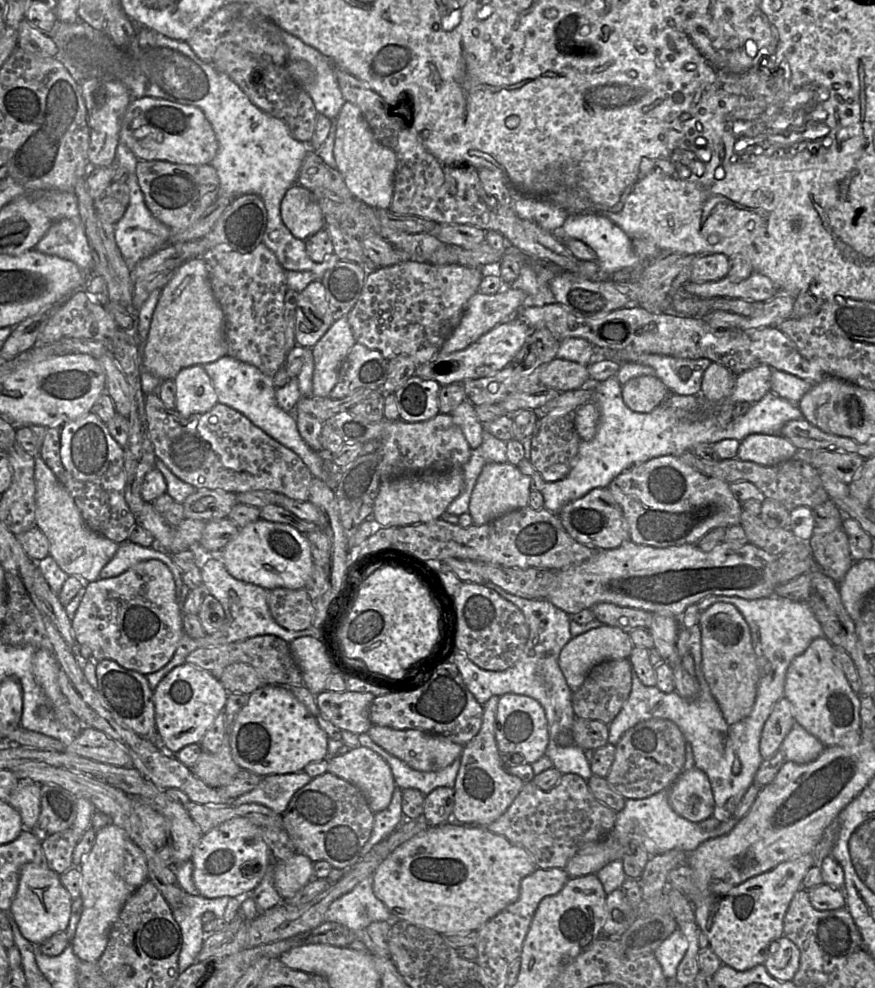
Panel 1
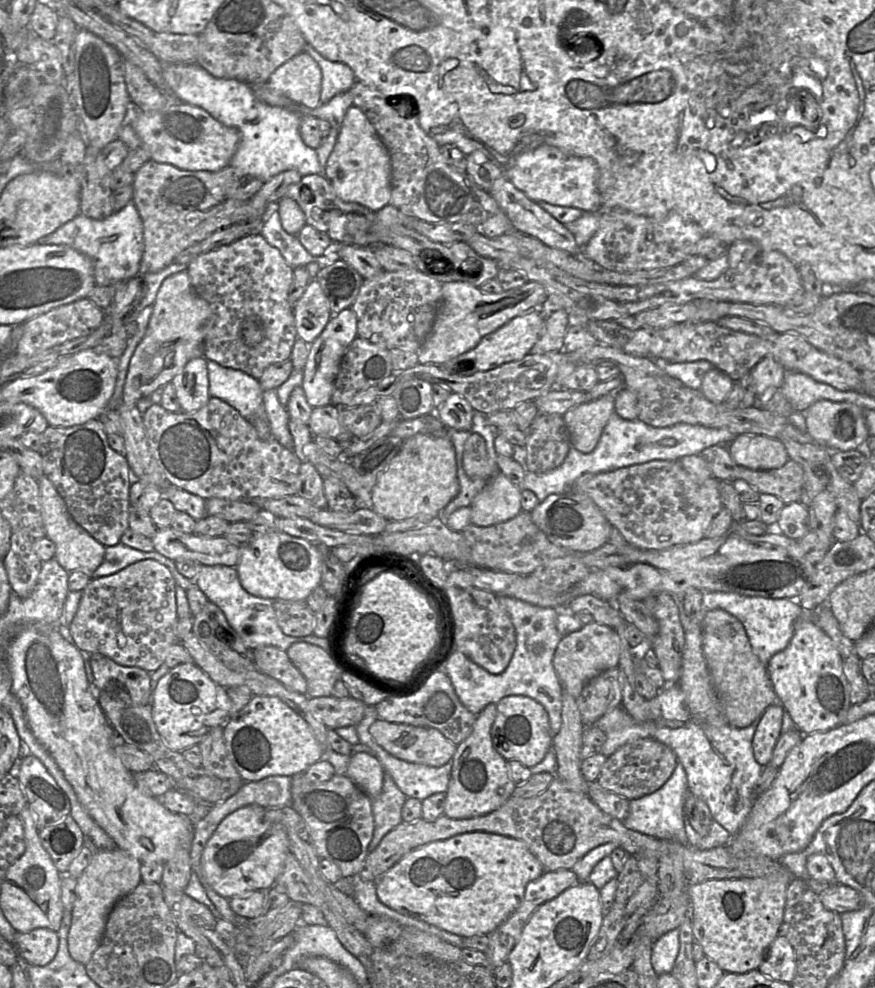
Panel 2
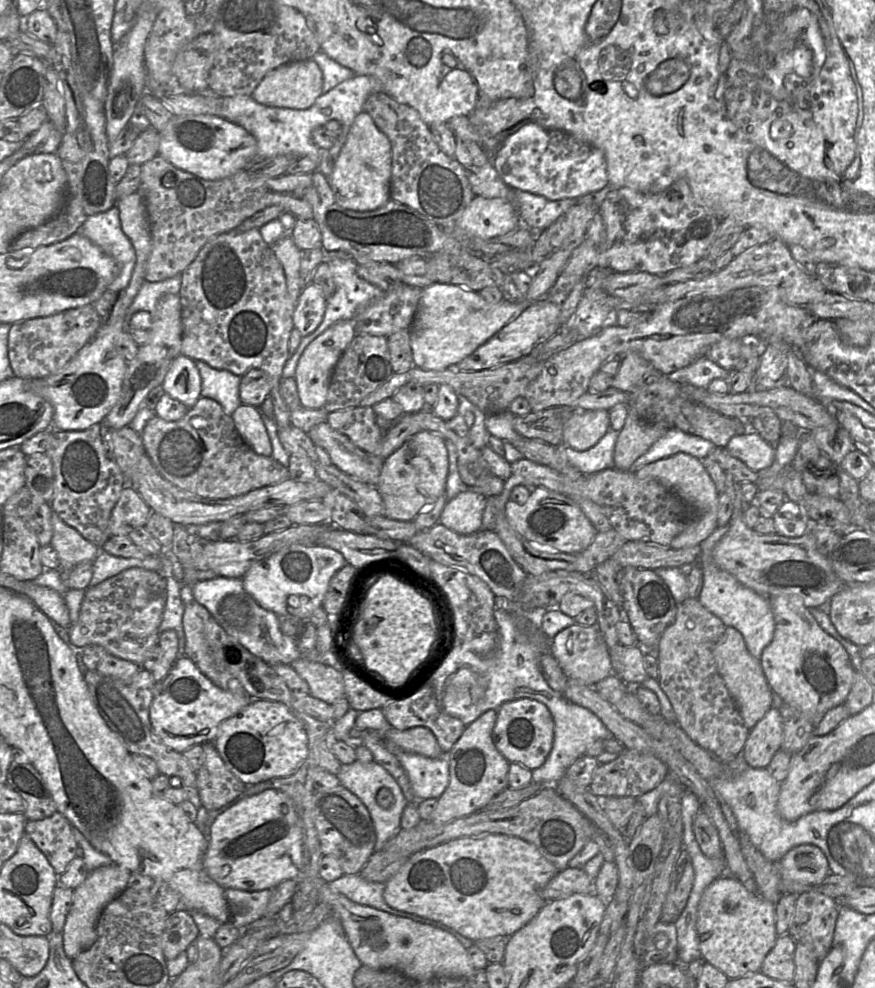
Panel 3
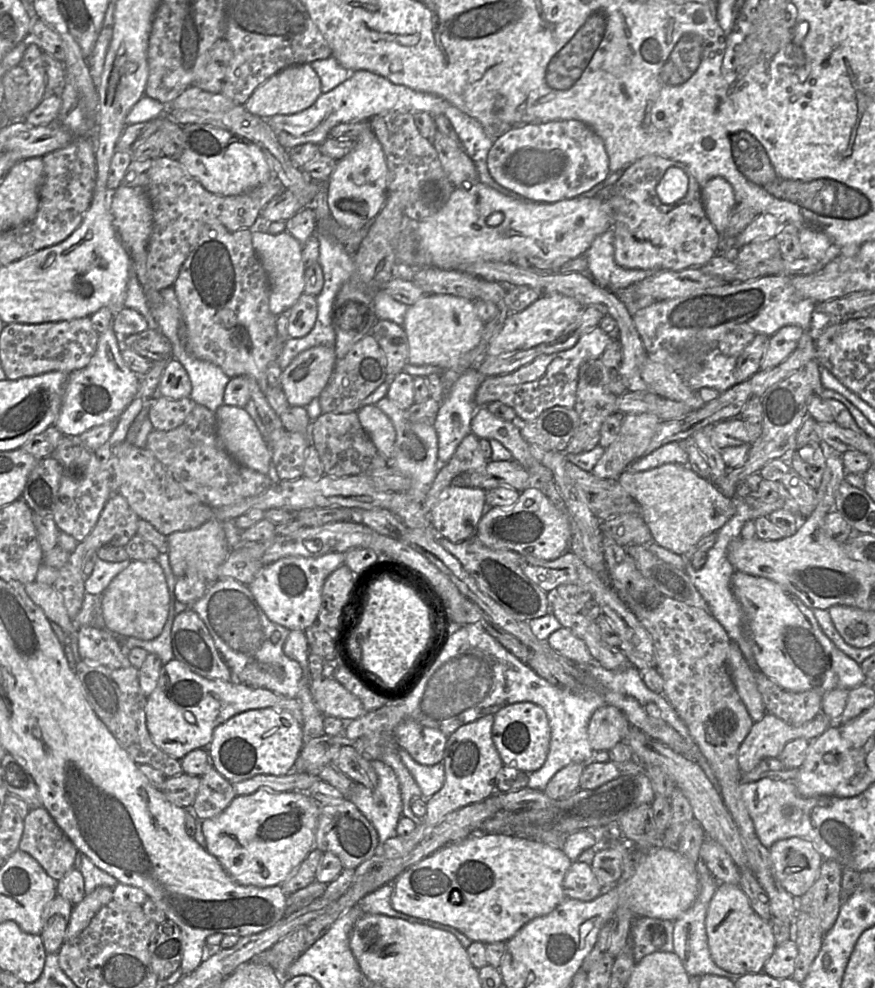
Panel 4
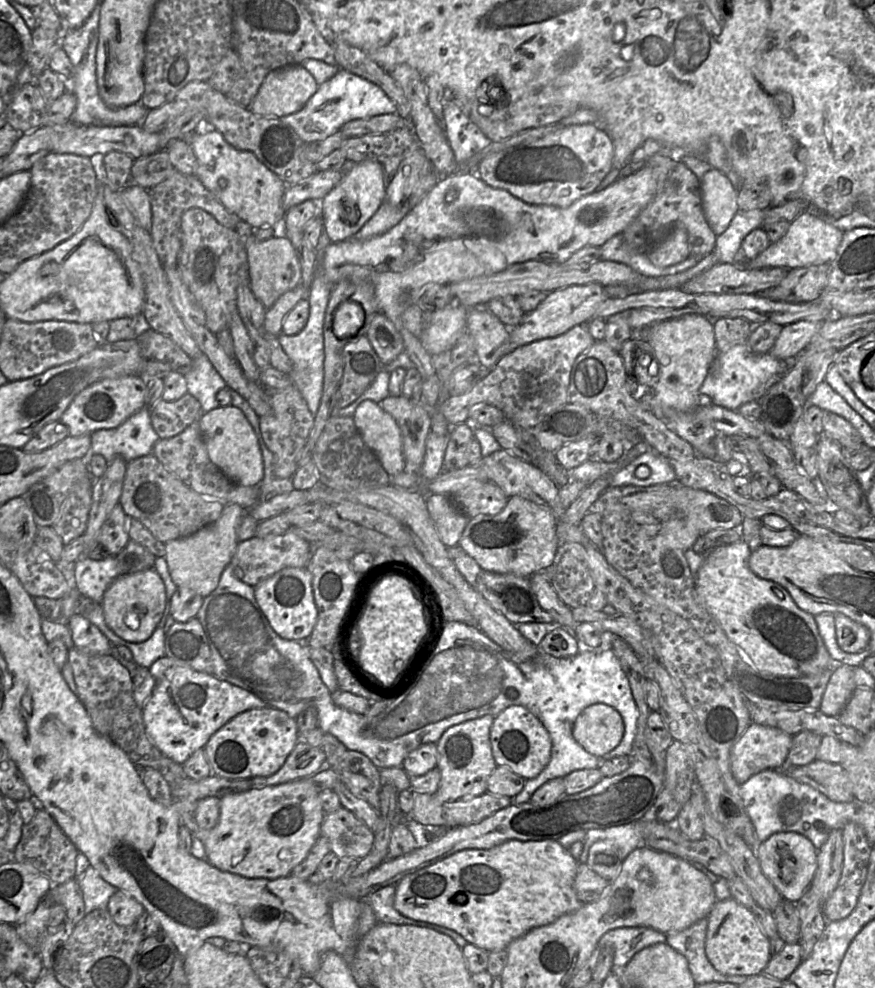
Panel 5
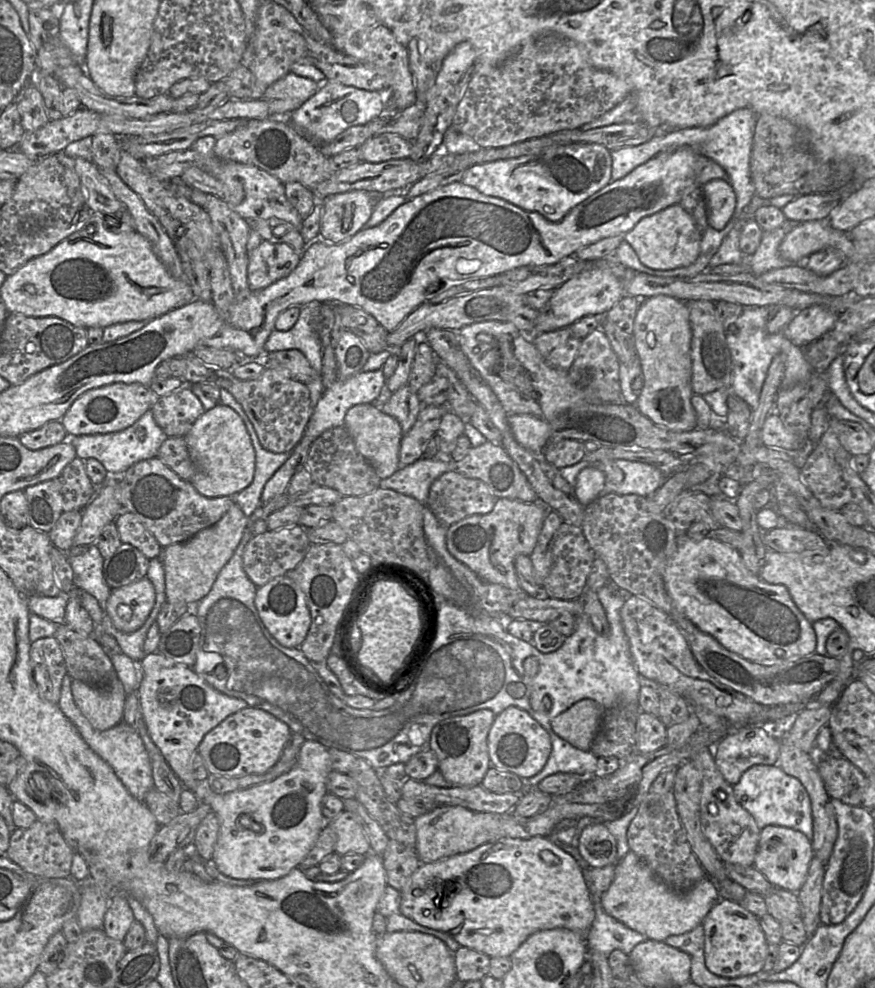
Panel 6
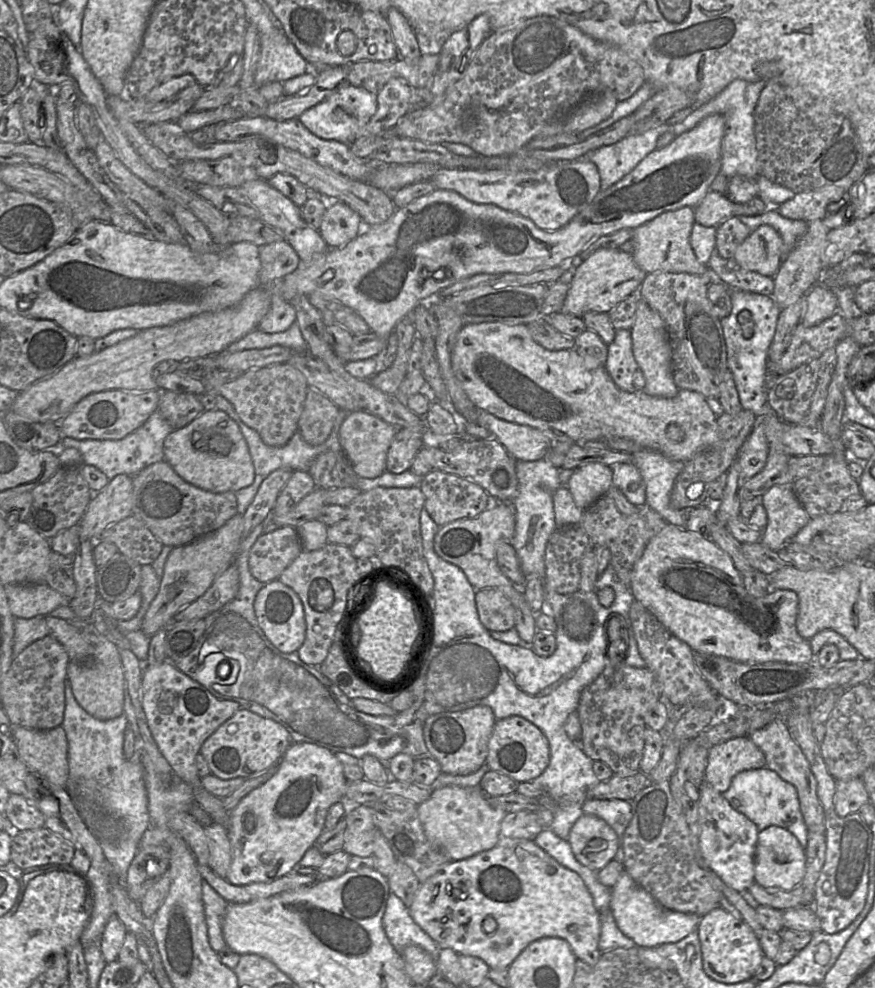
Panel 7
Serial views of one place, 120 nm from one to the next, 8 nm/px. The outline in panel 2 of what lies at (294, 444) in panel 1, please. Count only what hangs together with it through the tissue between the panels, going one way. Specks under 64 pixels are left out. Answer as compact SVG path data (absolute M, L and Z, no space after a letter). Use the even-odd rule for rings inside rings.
M207 360L209 395L236 409L246 420L263 416L263 389L259 381L245 372Z

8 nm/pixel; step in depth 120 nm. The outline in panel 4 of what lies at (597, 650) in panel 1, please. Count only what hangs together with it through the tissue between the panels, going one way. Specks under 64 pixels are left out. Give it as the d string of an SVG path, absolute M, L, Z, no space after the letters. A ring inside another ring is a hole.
M562 627L555 631L547 641L555 651L577 664L582 666L597 664L585 642L567 628Z

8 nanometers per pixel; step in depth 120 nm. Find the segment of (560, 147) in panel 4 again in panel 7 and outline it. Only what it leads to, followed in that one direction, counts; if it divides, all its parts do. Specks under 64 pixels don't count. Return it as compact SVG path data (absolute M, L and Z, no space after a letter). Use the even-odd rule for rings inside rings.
M585 159L551 162L537 171L441 168L431 178L436 189L452 190L477 204L493 204L530 219L542 230L557 230L583 210L600 191L596 166Z

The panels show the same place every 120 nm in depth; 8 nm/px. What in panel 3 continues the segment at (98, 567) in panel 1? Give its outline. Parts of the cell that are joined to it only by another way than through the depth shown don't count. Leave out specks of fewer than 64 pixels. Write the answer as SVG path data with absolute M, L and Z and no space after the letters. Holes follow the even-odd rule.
M52 510L51 546L57 551L60 569L71 571L82 562L93 562L101 548L86 540L76 529L64 523Z

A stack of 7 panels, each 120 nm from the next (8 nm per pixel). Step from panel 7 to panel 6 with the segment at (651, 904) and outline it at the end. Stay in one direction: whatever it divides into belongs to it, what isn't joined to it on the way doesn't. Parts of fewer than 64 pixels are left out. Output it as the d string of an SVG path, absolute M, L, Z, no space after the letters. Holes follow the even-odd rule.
M629 851L621 861L617 862L614 880L602 895L600 903L608 915L628 928L645 935L648 940L663 942L670 936L690 932L701 925L719 900L719 893L709 878L705 877L687 892L677 893L661 882L634 852Z

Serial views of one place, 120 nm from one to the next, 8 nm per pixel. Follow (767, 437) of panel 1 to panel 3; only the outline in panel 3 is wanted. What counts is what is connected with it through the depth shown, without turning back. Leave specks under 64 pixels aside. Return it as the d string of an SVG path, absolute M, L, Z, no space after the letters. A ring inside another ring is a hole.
M752 430L732 437L726 448L731 456L739 459L755 472L769 468L774 462L776 453L774 445Z

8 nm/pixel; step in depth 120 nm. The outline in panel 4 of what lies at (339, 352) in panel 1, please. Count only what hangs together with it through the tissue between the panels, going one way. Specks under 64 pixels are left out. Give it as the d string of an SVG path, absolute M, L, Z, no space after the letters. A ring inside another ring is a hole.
M314 346L301 352L281 373L281 389L290 406L307 406L327 385L337 358L334 346Z

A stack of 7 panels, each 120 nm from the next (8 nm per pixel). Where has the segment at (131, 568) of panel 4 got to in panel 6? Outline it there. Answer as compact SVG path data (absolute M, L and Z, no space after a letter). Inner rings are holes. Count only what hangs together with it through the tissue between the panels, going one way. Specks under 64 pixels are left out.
M146 577L111 590L106 609L114 626L124 633L140 629L153 609L155 596L154 586Z

